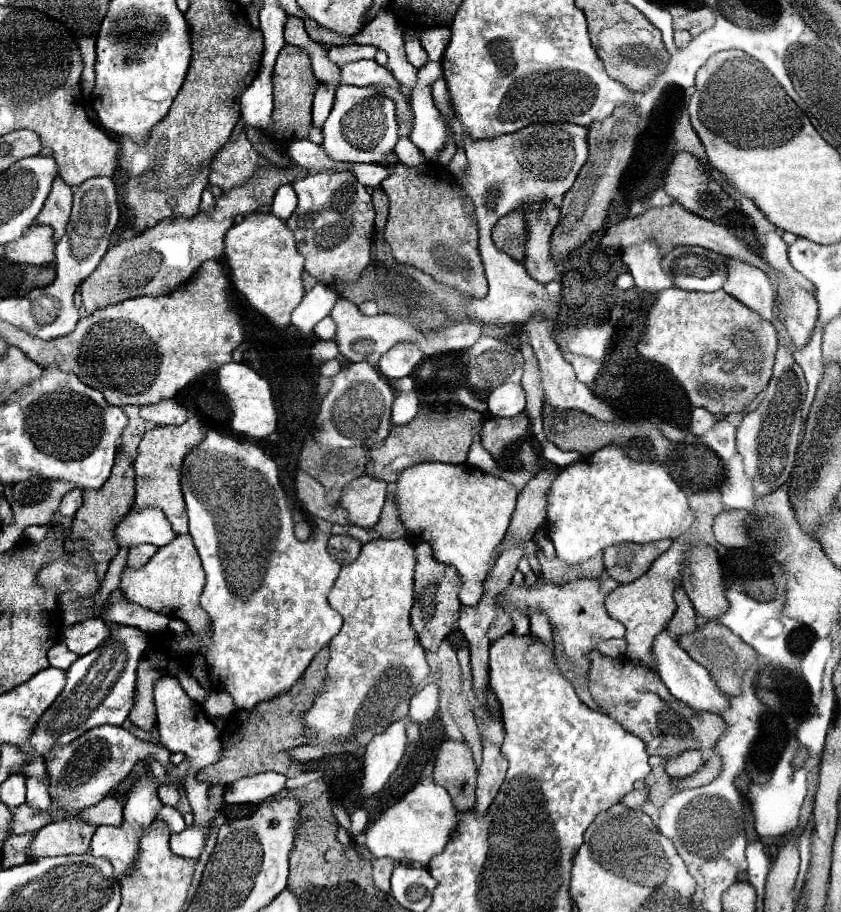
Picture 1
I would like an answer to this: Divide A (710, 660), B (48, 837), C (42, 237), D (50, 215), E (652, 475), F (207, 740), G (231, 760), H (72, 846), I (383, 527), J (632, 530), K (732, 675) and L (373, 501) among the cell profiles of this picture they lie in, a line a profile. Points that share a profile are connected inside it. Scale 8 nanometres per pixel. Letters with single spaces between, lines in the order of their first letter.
A K
B H
C
D
E J
F
G
I
L

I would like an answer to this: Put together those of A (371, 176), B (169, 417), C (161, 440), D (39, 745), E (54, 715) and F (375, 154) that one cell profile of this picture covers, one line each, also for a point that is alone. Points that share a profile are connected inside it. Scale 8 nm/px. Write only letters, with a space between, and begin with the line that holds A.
A
B
C
D E
F

